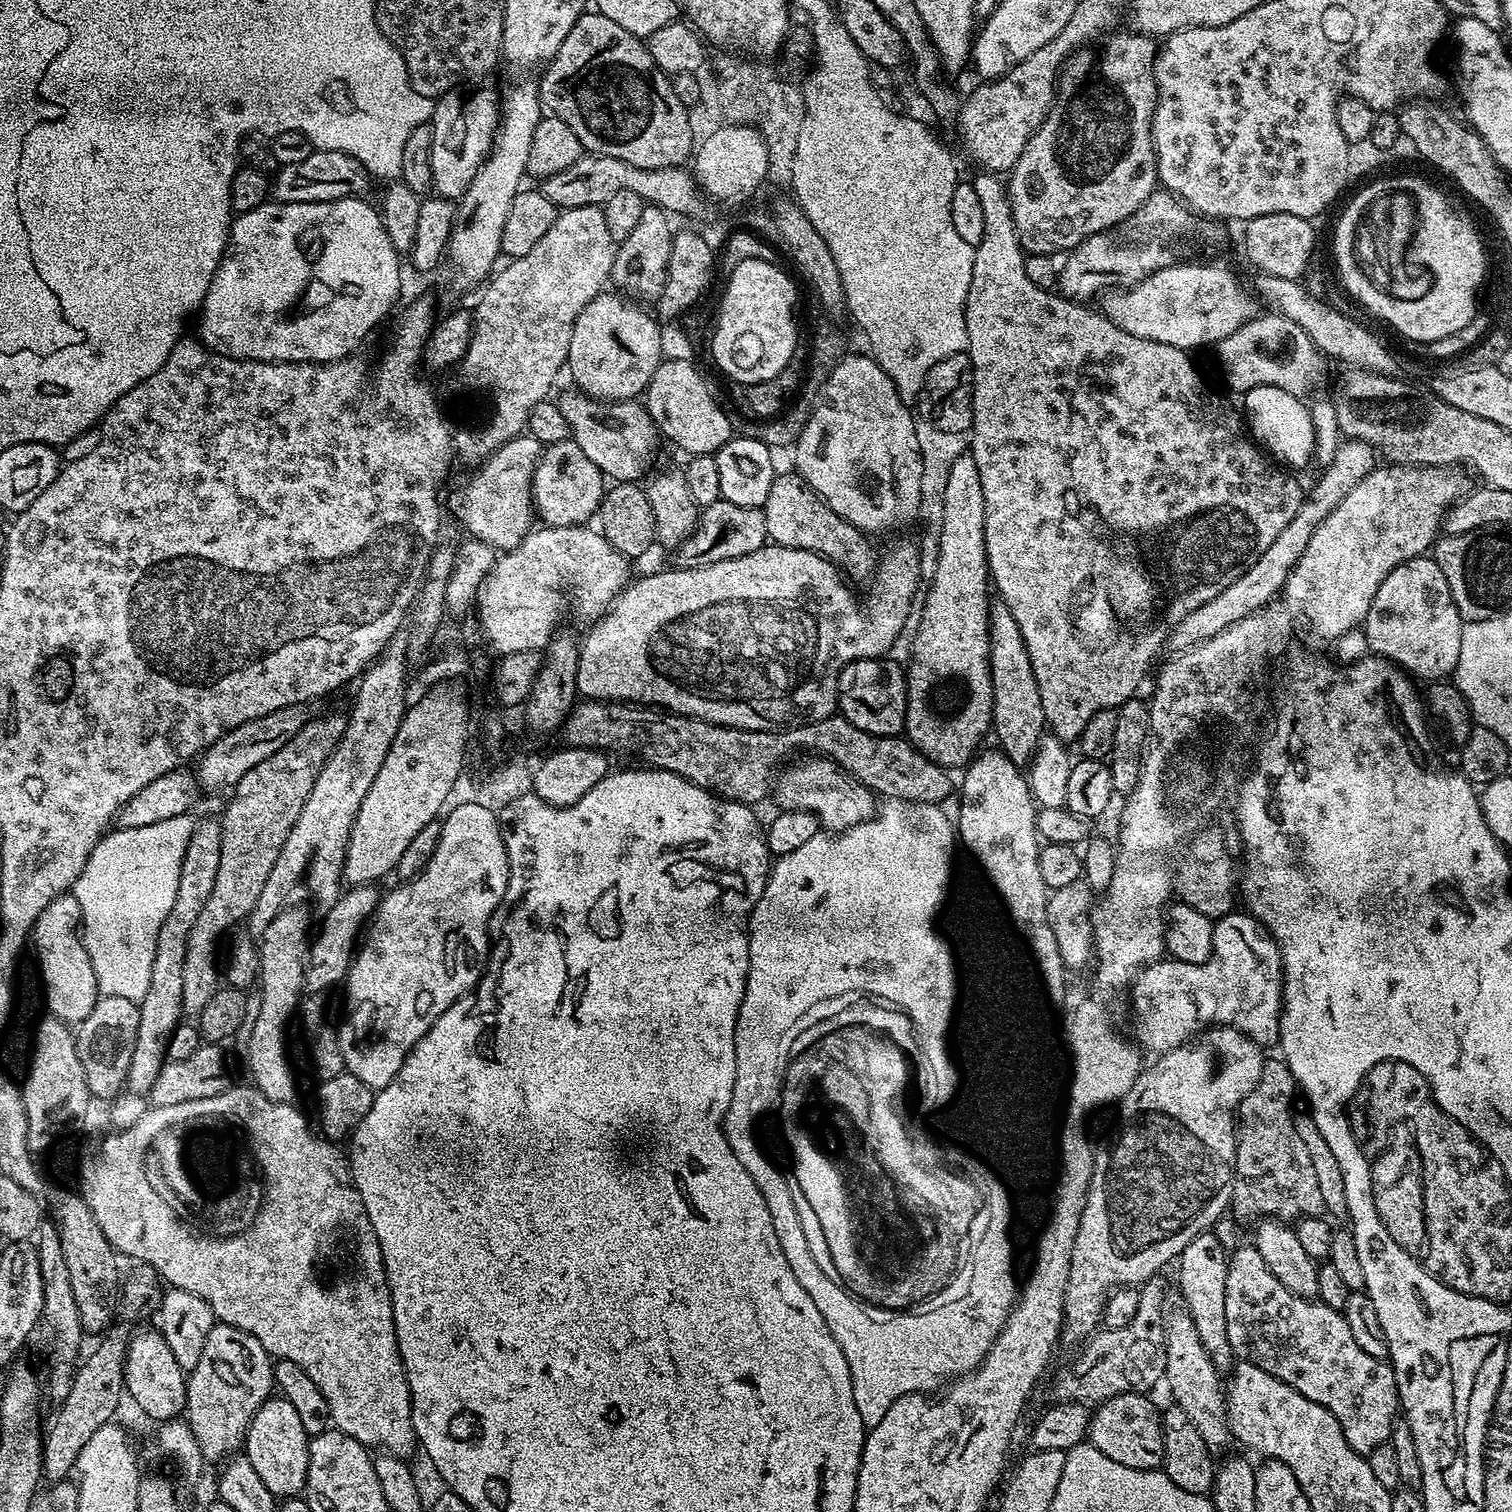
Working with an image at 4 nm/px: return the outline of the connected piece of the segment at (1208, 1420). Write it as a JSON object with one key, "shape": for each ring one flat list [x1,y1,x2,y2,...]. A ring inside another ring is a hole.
{"shape":[[1179,1310,1167,1317,1164,1325,1165,1370,1163,1379,1168,1382,1172,1391,1175,1407,1185,1411,1186,1418,1193,1422,1200,1433,1208,1451,1218,1454,1221,1448,1232,1440,1231,1428,1228,1425,1227,1401,1222,1391,1222,1378,1213,1367,1212,1360,1206,1354,1202,1342,1198,1338,1198,1330,1194,1330,1194,1322,1187,1311]]}

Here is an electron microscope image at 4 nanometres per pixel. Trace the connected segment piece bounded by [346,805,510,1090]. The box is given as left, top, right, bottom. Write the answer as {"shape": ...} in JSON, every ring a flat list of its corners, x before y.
{"shape":[[468,805,461,806,442,820,442,838,438,838,438,846,434,846,434,854,430,862,415,876,405,879,405,884,400,884,397,888,385,891,380,897,379,904,376,905,375,912,370,917,370,923,366,928,366,935,355,953,352,966,348,970,346,985,348,984,348,1020,352,1023,352,1032,356,1035,356,1045,346,1052,346,1068,349,1073,358,1081,364,1083,370,1089,379,1090,390,1086,390,1082,396,1077,400,1068,404,1065,404,1059,408,1057,414,1045,420,1041,434,1026,437,1018,450,1007,455,1000,461,1000,468,995,482,975,482,969,486,964,486,957,490,952,490,936,488,940,488,919,492,916,492,911,496,907,504,904,504,895,510,887,510,873,508,870,508,852,504,848,504,839,500,833,500,821,497,813,486,809,483,806]]}

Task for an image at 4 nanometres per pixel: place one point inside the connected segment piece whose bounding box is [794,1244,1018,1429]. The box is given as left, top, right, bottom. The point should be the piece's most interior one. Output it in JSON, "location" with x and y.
{"location":[890,1354]}

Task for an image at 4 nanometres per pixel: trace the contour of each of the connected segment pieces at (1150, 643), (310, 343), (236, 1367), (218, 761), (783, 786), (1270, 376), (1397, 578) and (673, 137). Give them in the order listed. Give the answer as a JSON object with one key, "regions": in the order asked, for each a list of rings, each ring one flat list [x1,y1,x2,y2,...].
{"regions":[[[981,171,981,176,971,177,970,183,974,186,974,191,978,193,978,199,982,206,983,233,982,242,975,245,974,270,970,274,970,290,966,294,964,303,964,317,966,318,966,338,968,347,966,353,969,362,972,364,972,426,970,429,970,451,974,462,978,462,978,474,982,477,982,502,984,503,984,545,986,546,986,558,988,559,988,575,991,583,1000,591,999,599,1014,614,1014,622,1018,622,1018,630,1022,630,1022,642,1026,646,1026,654,1030,654,1030,666,1034,670,1034,678,1038,682,1038,694,1042,694,1042,710,1047,727,1051,735,1063,742,1079,741,1082,730,1085,729,1092,715,1107,708,1117,709,1121,704,1133,699,1137,695,1136,687,1144,680,1144,675,1148,672,1148,667,1152,664,1152,659,1165,650,1169,643,1169,636,1173,628,1180,624,1191,611,1198,610,1206,602,1210,602,1218,593,1230,586,1235,579,1239,578,1244,571,1265,553,1266,548,1274,542,1274,538,1282,533,1286,527,1286,522,1298,514,1298,506,1302,506,1306,492,1300,484,1283,467,1277,466,1257,445,1251,435,1246,431,1245,421,1241,413,1232,409,1232,404,1228,400,1223,400,1206,381,1200,377,1198,369,1192,365,1191,355,1178,346,1166,345,1164,342,1151,341,1148,338,1140,338,1135,334,1127,333,1121,326,1115,325,1110,318,1104,316,1102,311,1088,308,1087,303,1077,302,1057,294,1047,288,1034,286,1030,278,1026,275,1024,265,1025,251,1020,246,1020,239,1014,226,1014,218,1010,210,1008,201,1008,189,1005,181,999,175,990,171]],[[351,196,330,202,298,202,281,204,265,202,249,212,241,212,232,221,232,227,226,236,223,261,216,265,214,278,208,281,208,292,199,305,200,336,199,343,209,352,218,352,222,356,232,356,235,360,261,360,275,364,329,364,342,360,357,351,356,348,376,328,376,323,396,304,396,295,400,292,401,257,390,246,386,230,380,221,380,213,367,204,367,199]],[[215,1323,204,1342,198,1364,187,1377,184,1407,186,1423,194,1438,198,1438,205,1461,220,1462,243,1449,250,1422,271,1397,274,1387,274,1362,265,1347,244,1330]],[[302,704,286,706,282,710,262,714,262,718,254,718,250,722,230,730,222,738,218,738,209,748,205,748,203,752,199,753,200,765,194,768,195,779,198,781,199,787,204,790,205,788,225,788,225,790,235,788,236,783,242,777,250,774,250,770,254,766,258,766,258,762,266,762,266,758,270,758,270,754,274,754,274,750,282,750,282,746,286,746,286,742,290,742,290,738,294,738,294,734,298,734,298,730,302,730,302,726,310,718,308,710]],[[815,754,804,759,808,760,800,760,797,764,789,763,777,775,774,781,777,809,785,812,811,812,825,829,832,828,828,830,836,834,847,832,848,829,873,819,878,803,876,804,877,797,872,789,855,780,849,772,839,768,830,759]],[[1258,314,1217,343,1218,358,1230,389,1243,394,1255,386,1278,386,1290,394,1307,397,1312,380,1320,376,1322,354,1314,342,1290,318,1279,314]],[[1432,558,1407,560,1378,586,1374,602,1362,625,1369,649,1403,668,1409,676,1439,681,1455,673,1458,650,1462,650,1462,623,1450,586]],[[595,10,585,11,584,15,578,18,578,22,574,22,570,34,566,34,562,46,558,46,556,55,547,61,544,70,544,81,538,84,540,103,551,115,556,116,562,122,566,122,566,126,570,126,570,130,574,130,574,134,578,134,578,142,582,142,585,153,609,156,610,158,622,158,622,162,630,162,630,166,638,166,642,170,678,168,685,163,684,159,687,156,689,159,693,155,694,143,691,138,691,124,688,121,689,109,679,101,678,96,675,94,673,81,668,73,660,69,654,62,654,58,647,50,645,41,641,37,622,30,622,26,618,26,618,22,610,22,610,18,606,18]]]}

